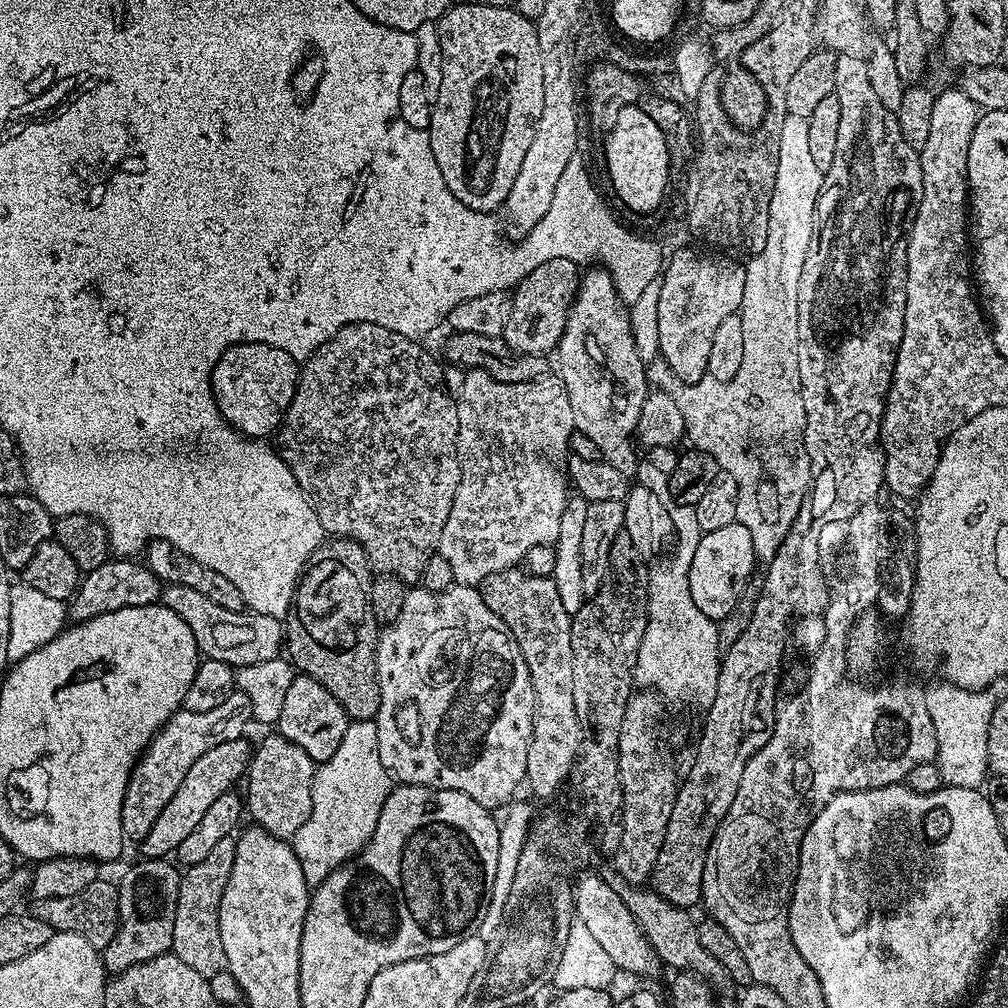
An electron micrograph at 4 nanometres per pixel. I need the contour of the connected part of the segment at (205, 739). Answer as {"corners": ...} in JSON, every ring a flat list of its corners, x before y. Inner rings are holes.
{"corners":[[233,690,221,704,214,706,214,710,206,710,203,714,183,710,175,712,144,749,144,755,137,760,136,768,126,786,126,798,122,802,122,830,125,837,129,841,144,841,146,834,150,834,154,822,160,820,162,810,170,802,170,798,178,794,178,786,182,786,187,772,190,771,190,766,194,766,194,762,198,762,198,758,202,758,206,750,214,750,222,746,222,742,241,739,245,735,244,727,250,724,251,720,252,703,248,701,246,694,239,690]]}

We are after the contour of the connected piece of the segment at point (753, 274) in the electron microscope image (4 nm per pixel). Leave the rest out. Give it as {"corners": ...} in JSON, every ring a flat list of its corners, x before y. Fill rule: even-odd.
{"corners":[[785,115,782,122,782,138,778,142,778,174,774,178,774,194,770,198,770,222,766,230,766,246,762,246,762,250,756,256,751,257,746,264,746,282,744,283,744,293,742,294,742,302,740,303,740,317,742,318,742,366,738,370,738,374,734,374,734,378,730,378,730,382,718,382,717,380,702,379,696,384,685,384,677,380,676,375,668,369,668,363,663,358,658,358,660,347,658,346,658,297,661,293,660,280,650,282,645,287,645,291,641,293,638,301,629,305,629,316,631,318,631,334,635,342,635,350,638,353,638,358,641,358,647,365,646,371,648,374,649,385,655,386,657,389,663,389,672,396,674,402,678,404,678,409,682,410,682,416,685,418,685,430,687,443,692,444,691,447,698,452,710,454,718,462,721,472,730,474,736,479,737,486,740,487,740,507,738,509,738,523,746,526,746,530,750,530,750,534,754,538,754,550,756,551,756,559,760,562,767,562,774,558,774,554,778,550,778,546,786,534,790,530,790,526,794,522,794,518,798,514,798,510,806,503,806,497,810,492,810,485,814,479,812,475,812,463,804,449,804,441,798,435,798,414,802,413,802,390,798,382,798,281,802,279,802,262,806,262,806,250,810,250,810,238,814,230,814,218,816,217,816,203,818,202,818,194,822,190,822,182,824,181,824,173,818,170,818,165,812,160,812,155,809,145,809,131,807,119,803,116],[772,264,776,264,776,268,780,272,772,272]]}

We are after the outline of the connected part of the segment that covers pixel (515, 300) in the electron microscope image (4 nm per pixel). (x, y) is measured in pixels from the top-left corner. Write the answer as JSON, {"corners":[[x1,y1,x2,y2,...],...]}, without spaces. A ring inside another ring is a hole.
{"corners":[[552,256,550,262,542,262,520,278,511,289,508,317,504,323,503,338,508,349,521,356,544,356,555,349,564,333,566,318,576,290,580,287,581,273,576,272,577,261]]}

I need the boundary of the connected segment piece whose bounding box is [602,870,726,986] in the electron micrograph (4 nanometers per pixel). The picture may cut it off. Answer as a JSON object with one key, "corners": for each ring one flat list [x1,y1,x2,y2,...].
{"corners":[[615,870,603,873,602,878,608,883,610,890,614,890,614,894,618,894,622,902,626,902,626,910,630,910,630,914,634,914,634,918,642,926,648,941,654,946,660,958,661,965,668,967,669,964,670,967,676,968,672,970,701,976,712,986,725,983,726,977,722,966,718,966,717,960,703,948,702,941,698,938,697,921,695,919,692,921,693,913,689,909,672,904,654,890,645,890,643,887,626,882,626,878,622,878,622,874,618,874]]}

